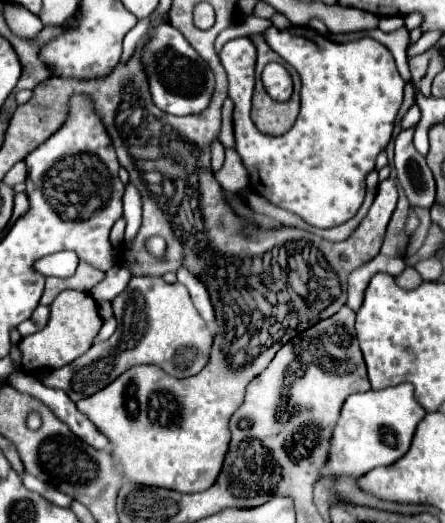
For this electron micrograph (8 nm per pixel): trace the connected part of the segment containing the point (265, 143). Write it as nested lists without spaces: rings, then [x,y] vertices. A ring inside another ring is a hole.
[[[271,26],[265,30],[265,38],[277,54],[295,62],[295,70],[299,72],[303,84],[301,112],[295,126],[283,136],[267,136],[259,132],[249,114],[255,86],[255,44],[247,36],[229,40],[219,52],[219,58],[229,76],[229,98],[235,102],[235,150],[239,152],[251,176],[251,188],[255,192],[265,196],[275,206],[299,214],[311,226],[333,228],[355,216],[361,200],[365,198],[365,176],[375,168],[377,154],[391,140],[393,124],[403,100],[405,80],[399,76],[389,48],[369,36],[337,44],[317,34],[309,26],[291,26],[287,30],[277,30]]]

